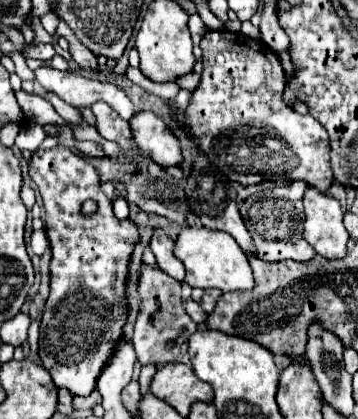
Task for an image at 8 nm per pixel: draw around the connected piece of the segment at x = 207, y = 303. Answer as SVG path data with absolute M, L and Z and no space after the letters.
M208 289L208 291L204 291L204 297L202 297L202 301L200 301L202 309L204 309L206 313L210 313L210 311L214 309L214 305L216 305L216 301L218 301L220 295L222 295L222 291L218 291L218 289Z

